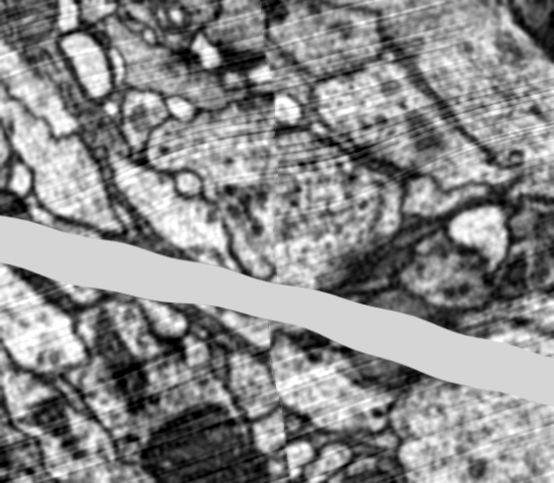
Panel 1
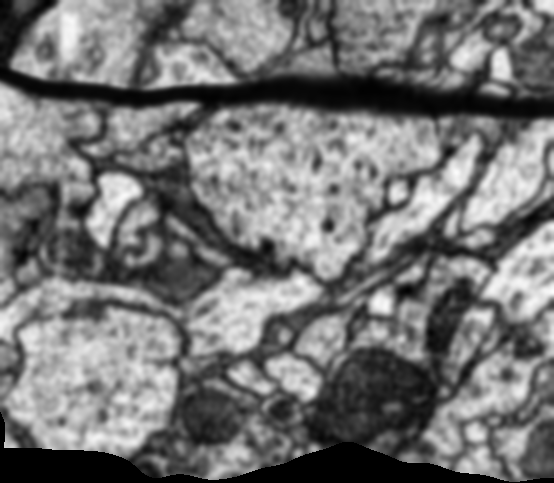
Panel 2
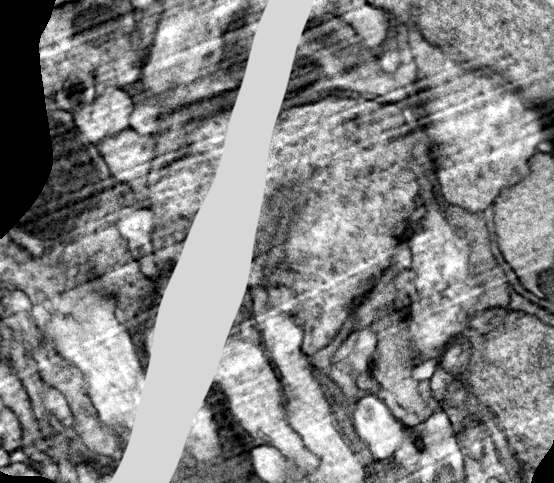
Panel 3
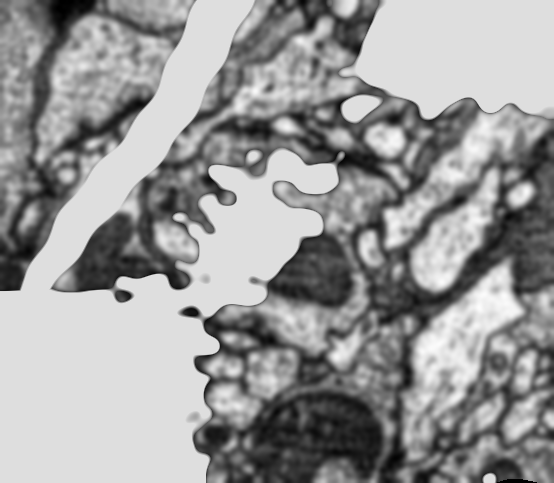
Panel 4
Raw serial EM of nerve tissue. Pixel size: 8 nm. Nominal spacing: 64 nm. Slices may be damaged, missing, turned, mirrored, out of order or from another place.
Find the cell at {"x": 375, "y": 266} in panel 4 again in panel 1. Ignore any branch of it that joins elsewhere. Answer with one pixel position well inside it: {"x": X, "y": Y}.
{"x": 187, "y": 183}

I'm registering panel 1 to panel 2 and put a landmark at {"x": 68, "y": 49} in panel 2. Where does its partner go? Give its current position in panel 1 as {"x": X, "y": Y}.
{"x": 500, "y": 62}

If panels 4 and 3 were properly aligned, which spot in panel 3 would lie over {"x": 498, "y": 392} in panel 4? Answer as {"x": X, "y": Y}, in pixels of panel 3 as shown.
{"x": 34, "y": 363}

